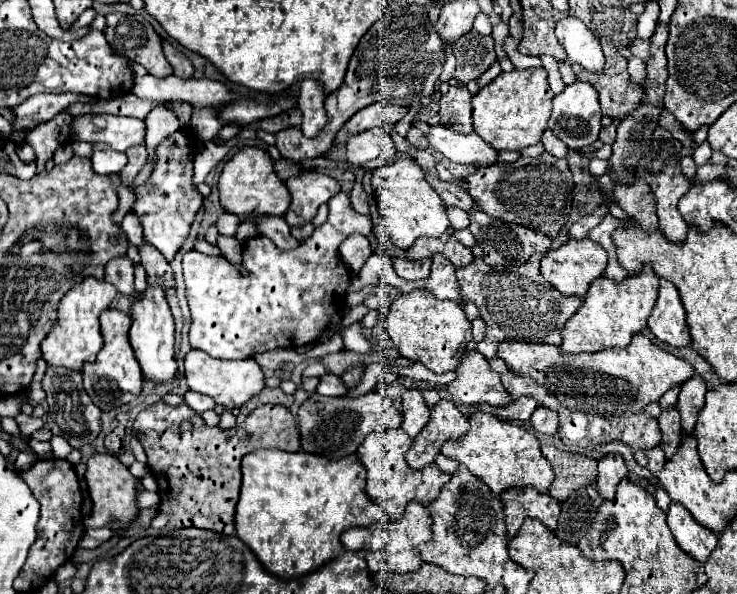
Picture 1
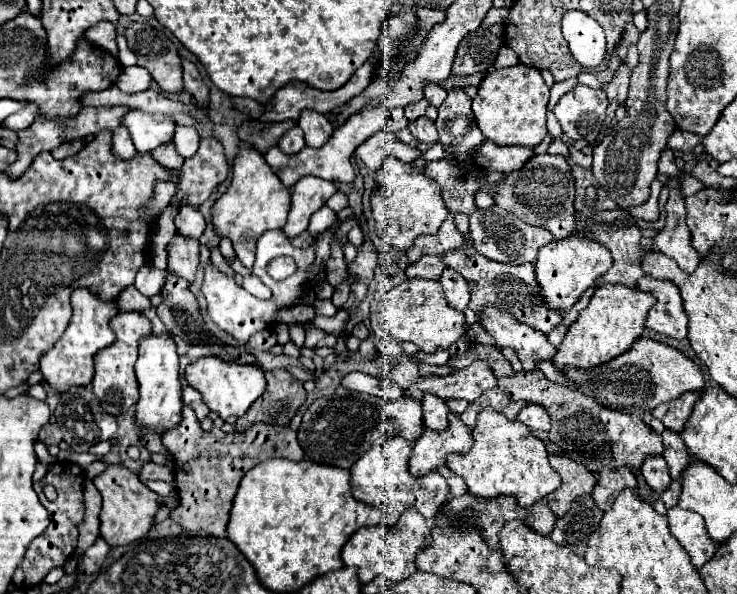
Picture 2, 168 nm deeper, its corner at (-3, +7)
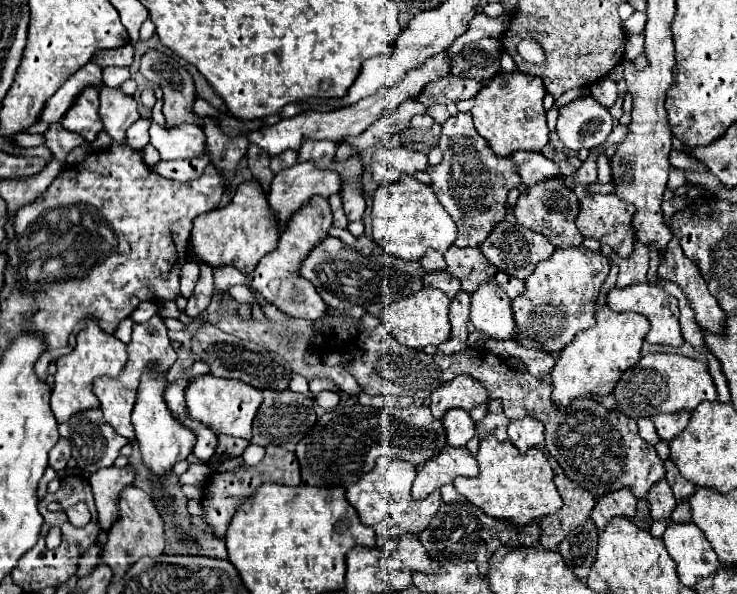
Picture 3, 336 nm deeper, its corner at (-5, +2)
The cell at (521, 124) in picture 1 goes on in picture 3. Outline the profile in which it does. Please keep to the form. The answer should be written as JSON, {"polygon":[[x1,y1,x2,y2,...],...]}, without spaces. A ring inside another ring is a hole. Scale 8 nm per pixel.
{"polygon":[[502,71,476,95,476,105,470,111,474,127,500,157,510,157,514,151,540,151,548,143,546,111,542,107,544,95,546,89,540,77,524,75,520,71]]}

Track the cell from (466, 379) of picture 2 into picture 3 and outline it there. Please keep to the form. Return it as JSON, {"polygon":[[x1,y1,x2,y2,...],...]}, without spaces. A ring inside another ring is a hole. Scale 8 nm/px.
{"polygon":[[458,375,450,383,436,389,430,397,430,409,436,419,442,419,448,409,464,409,470,411,472,407,486,403,488,395,486,389,468,375]]}

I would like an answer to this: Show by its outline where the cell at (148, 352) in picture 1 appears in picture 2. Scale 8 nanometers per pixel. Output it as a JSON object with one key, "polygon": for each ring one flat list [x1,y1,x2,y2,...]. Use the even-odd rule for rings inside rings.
{"polygon":[[168,332,144,336,138,342,138,362,136,362,136,378,140,384,140,400,136,404,136,424,148,426,162,434,168,428,174,428,180,422,182,410,182,384,178,372,178,352,176,342]]}

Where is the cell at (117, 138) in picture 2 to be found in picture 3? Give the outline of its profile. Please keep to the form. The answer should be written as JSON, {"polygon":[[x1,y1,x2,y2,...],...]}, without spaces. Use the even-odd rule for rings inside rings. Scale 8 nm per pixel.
{"polygon":[[138,119,138,121,126,131,128,147,132,147,134,151,140,151,142,147,146,147,148,141,150,141,150,135,148,135,150,125,152,125,150,119]]}

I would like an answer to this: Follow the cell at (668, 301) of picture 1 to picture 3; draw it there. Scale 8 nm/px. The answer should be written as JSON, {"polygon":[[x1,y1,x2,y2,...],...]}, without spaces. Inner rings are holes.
{"polygon":[[636,283,630,287,614,287,606,293,606,305,614,311,636,311,644,315,650,321,650,331,646,335,648,343,658,343,658,345,670,345,670,347,680,347,684,343,680,325,678,325,678,301,668,295,662,287,650,285,650,283]]}

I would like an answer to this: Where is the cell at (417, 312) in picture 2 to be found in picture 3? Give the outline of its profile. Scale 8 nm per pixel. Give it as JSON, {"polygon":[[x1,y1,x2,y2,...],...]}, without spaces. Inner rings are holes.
{"polygon":[[424,287,424,289,420,289,420,293,414,293,412,297,386,305,378,318,384,327,390,329,390,333,398,339,400,345,406,345,412,349,422,349,426,345,440,345,440,343,448,341,448,337,450,337,448,303,450,303,450,299,444,293,440,293,438,289,432,289,432,287]]}

